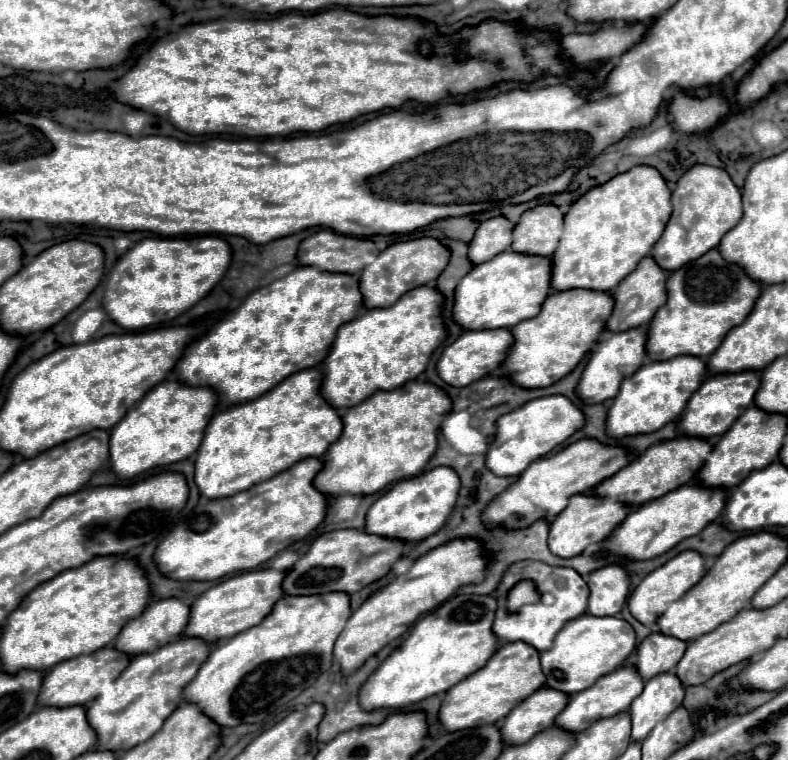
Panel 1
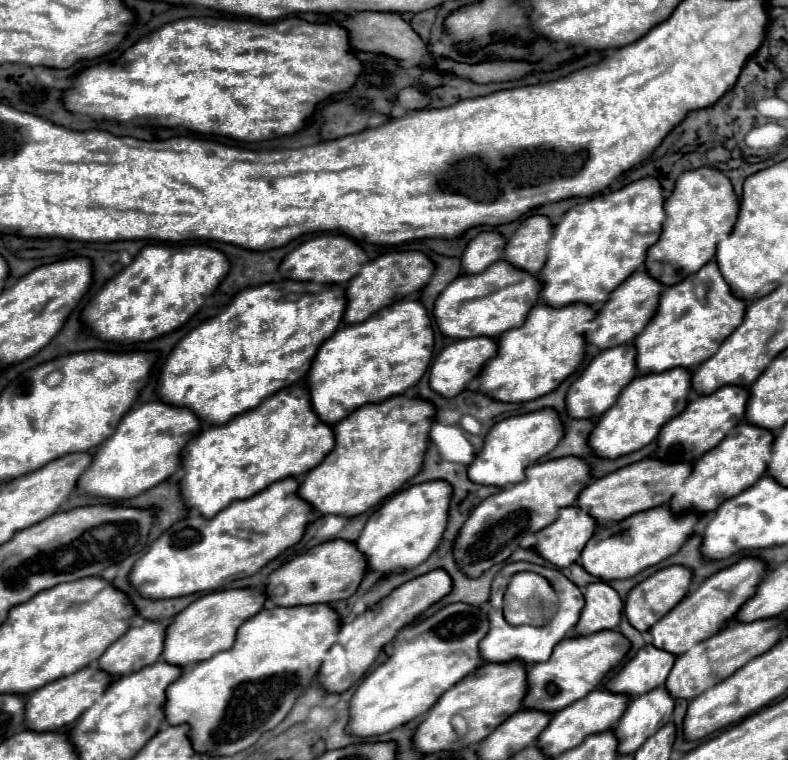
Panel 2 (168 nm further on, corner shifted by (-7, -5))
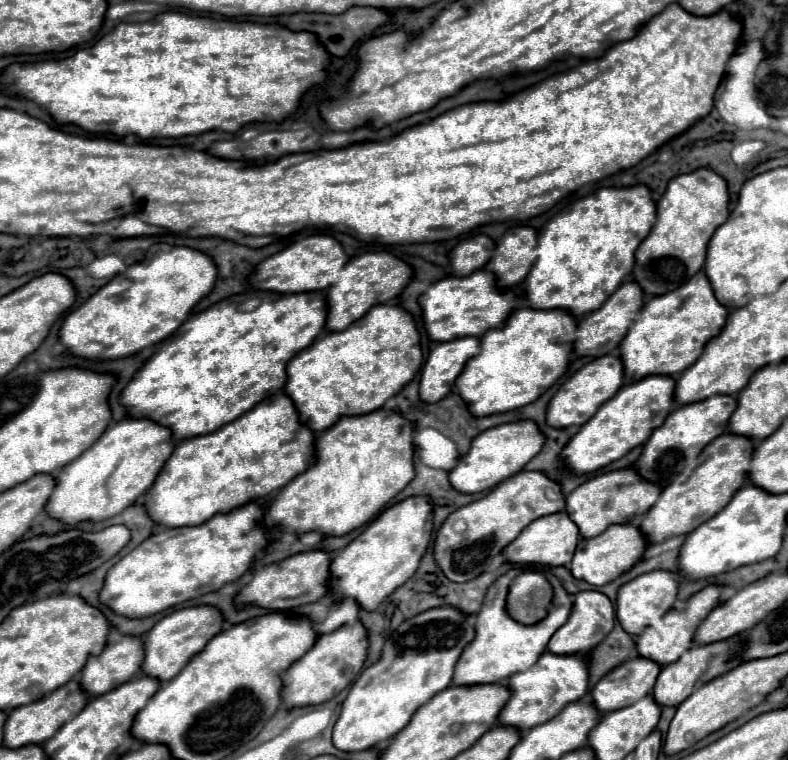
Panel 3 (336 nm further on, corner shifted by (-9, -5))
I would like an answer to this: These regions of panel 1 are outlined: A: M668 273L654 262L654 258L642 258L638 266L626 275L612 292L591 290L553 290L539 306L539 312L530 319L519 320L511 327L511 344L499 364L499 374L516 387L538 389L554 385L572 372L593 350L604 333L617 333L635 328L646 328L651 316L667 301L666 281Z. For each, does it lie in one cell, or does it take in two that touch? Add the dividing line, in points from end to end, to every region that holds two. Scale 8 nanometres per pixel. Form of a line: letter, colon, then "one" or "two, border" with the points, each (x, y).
A: two, border (611, 292), (613, 308), (605, 320), (605, 332)

